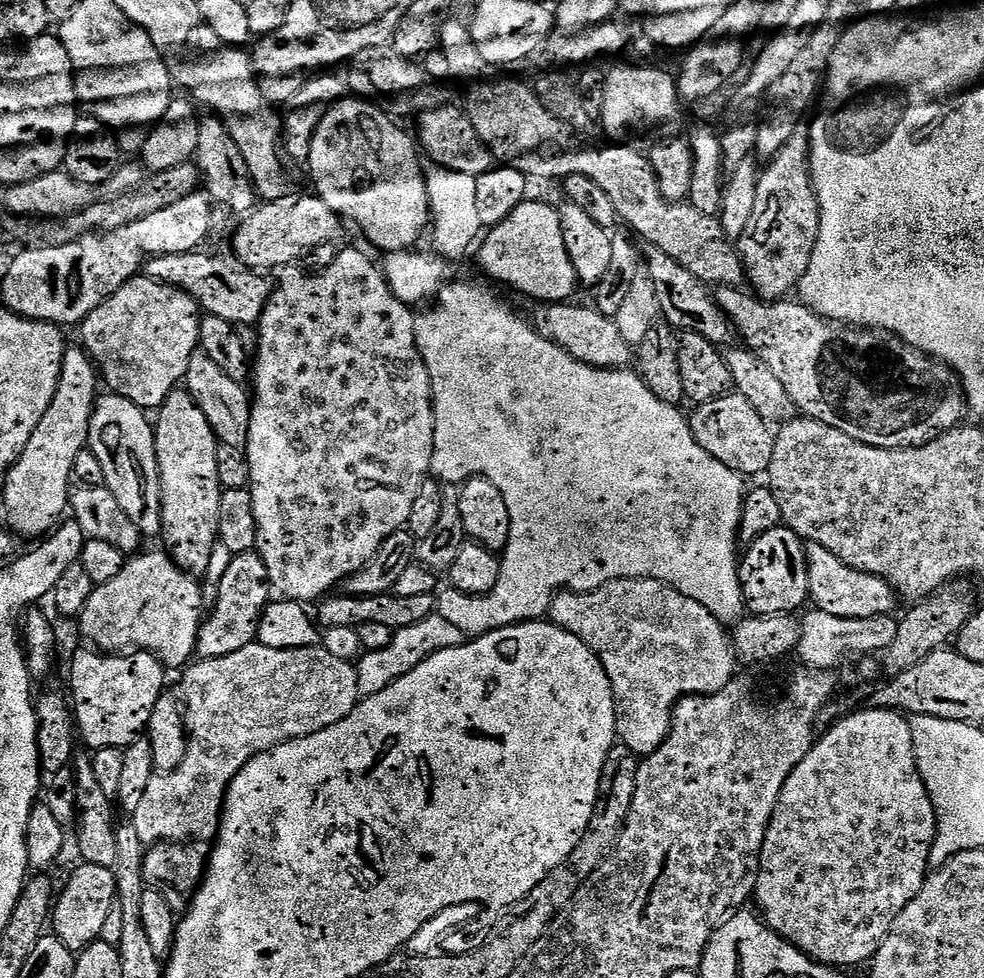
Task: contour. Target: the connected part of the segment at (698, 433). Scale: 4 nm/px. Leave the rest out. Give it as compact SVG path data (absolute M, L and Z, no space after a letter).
M725 394L717 400L701 404L690 416L694 442L713 459L741 478L767 473L772 457L773 433L764 419L738 394Z

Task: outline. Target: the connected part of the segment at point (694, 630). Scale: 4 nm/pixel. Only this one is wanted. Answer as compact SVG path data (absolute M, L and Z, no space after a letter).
M614 580L614 584L602 584L600 596L578 598L574 593L564 593L552 597L550 620L556 628L577 636L596 655L610 686L612 698L644 698L644 714L648 714L648 724L652 730L660 730L654 750L662 746L668 737L668 727L672 724L672 712L676 703L686 696L709 696L734 678L737 661L730 649L730 640L720 640L720 629L712 624L712 619L704 616L700 608L676 600L672 592L656 588L656 584L630 584L628 580Z

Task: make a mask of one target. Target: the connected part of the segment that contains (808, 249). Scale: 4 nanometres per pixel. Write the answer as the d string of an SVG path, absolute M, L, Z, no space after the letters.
M786 146L786 154L782 158L777 156L767 163L765 170L760 174L758 184L758 198L754 198L754 214L746 231L738 242L738 255L743 265L743 272L747 283L757 292L759 299L764 302L780 302L785 299L788 291L799 285L800 279L806 274L810 266L810 258L814 254L814 246L818 238L820 225L820 208L817 202L800 202L798 194L798 162L794 160L794 146Z

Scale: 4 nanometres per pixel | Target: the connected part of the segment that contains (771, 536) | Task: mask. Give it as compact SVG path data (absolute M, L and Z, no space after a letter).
M788 528L770 530L747 545L739 557L738 571L744 602L753 616L796 614L803 604L809 603L806 548L800 537Z

